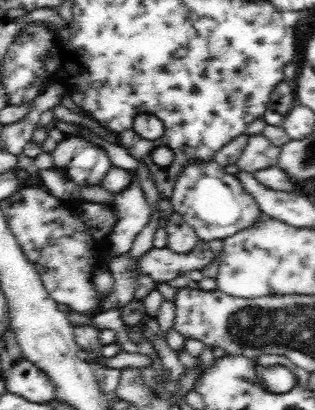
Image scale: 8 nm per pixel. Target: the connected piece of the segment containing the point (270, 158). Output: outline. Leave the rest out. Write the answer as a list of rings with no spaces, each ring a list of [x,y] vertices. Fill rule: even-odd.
[[[253,134],[249,136],[247,145],[236,165],[240,170],[254,173],[276,165],[280,148],[274,145],[266,136]]]

